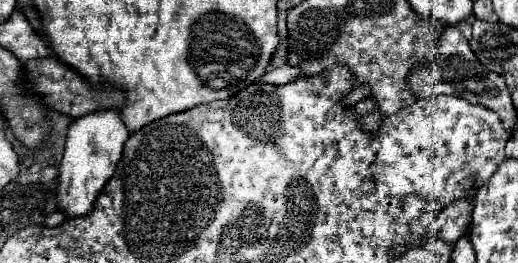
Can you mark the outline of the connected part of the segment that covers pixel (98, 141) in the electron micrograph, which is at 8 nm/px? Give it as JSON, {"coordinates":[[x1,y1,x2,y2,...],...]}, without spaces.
{"coordinates":[[92,112,78,118,70,126,64,158,60,162,60,182,56,190,58,210,62,210,66,218,78,218,92,212,98,194,112,178,120,162,122,148,128,136,128,128,124,126,124,122,120,122,118,112]]}

